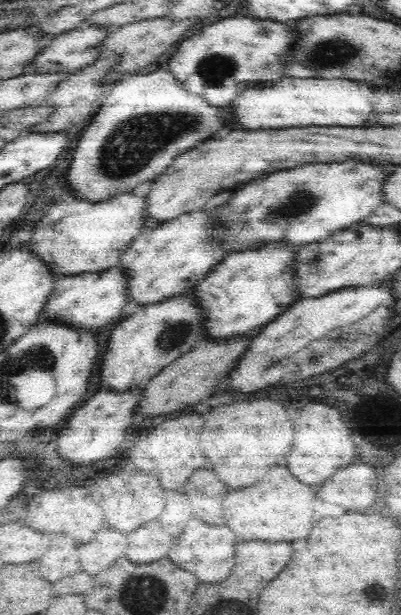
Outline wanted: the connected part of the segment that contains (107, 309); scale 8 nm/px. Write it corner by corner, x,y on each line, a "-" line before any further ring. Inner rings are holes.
118,265
100,272
58,276
55,283
54,292
52,296
48,296
48,302
44,306
41,321
50,320
84,330
94,330
122,316
122,310
130,304
128,281

